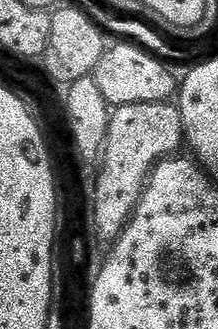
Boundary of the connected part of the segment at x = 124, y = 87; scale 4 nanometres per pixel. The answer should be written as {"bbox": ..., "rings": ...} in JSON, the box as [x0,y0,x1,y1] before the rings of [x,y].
{"bbox":[93,40,177,108],"rings":[[[119,40],[108,45],[93,77],[97,80],[97,88],[101,88],[101,96],[105,96],[108,106],[112,108],[125,104],[165,102],[176,97],[177,78],[171,75],[170,68],[163,62],[166,61],[162,57],[150,54],[142,46]]]}

